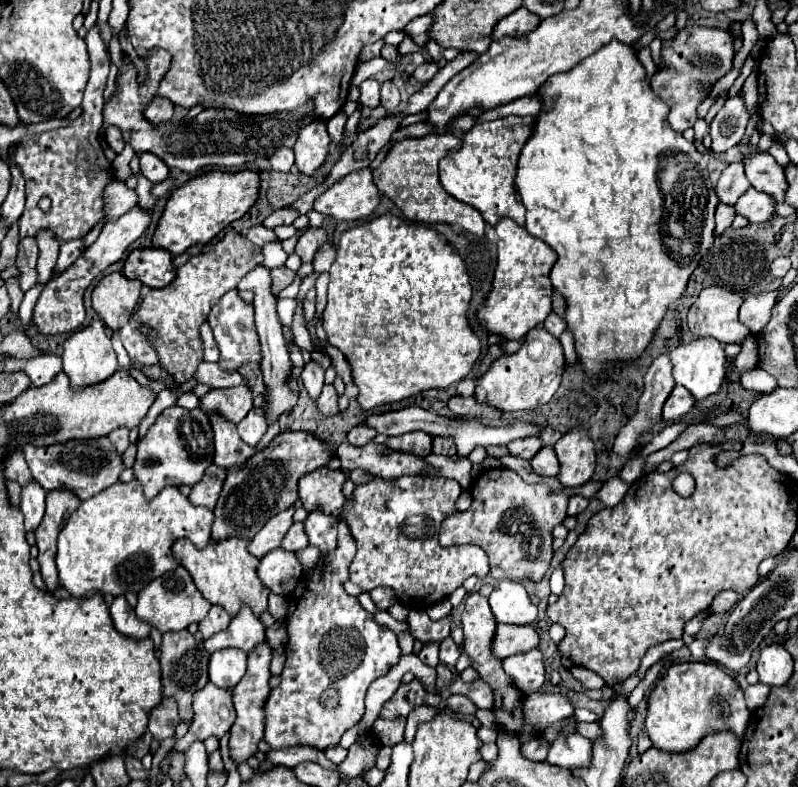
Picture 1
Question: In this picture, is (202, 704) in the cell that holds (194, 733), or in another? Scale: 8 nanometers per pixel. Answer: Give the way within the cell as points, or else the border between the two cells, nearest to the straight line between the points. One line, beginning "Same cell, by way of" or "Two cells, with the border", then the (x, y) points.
Same cell, by way of (200, 719)

